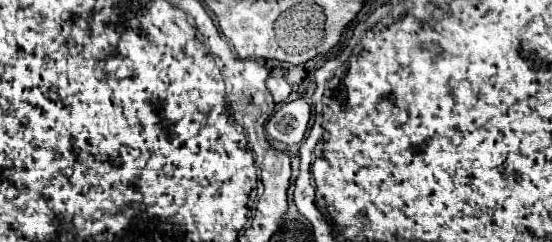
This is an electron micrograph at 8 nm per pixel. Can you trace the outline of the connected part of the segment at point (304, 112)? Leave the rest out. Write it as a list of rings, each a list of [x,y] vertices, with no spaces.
[[[304,99],[282,103],[268,119],[266,133],[286,145],[296,145],[304,139],[310,121],[310,105]]]

